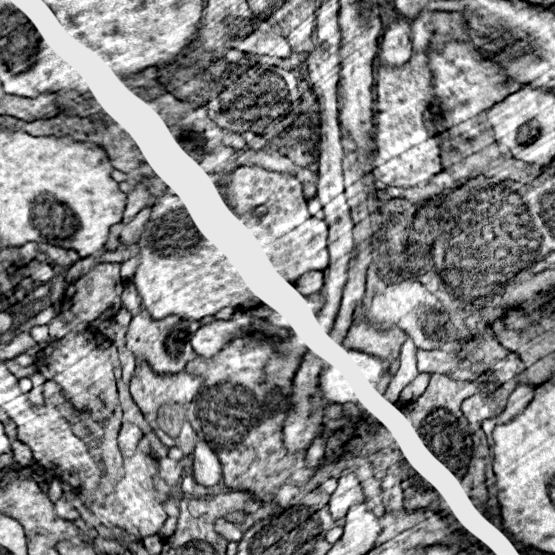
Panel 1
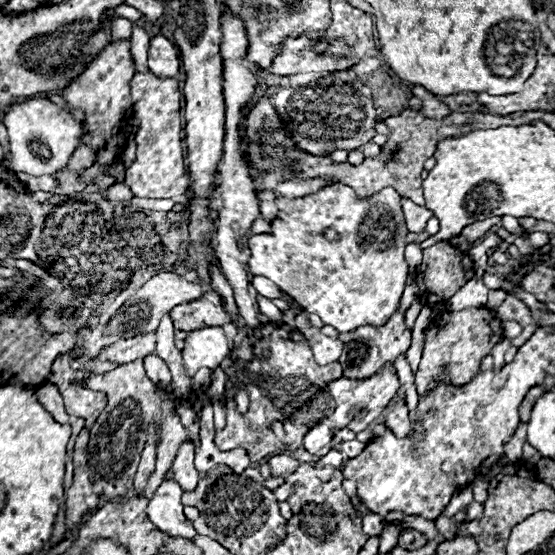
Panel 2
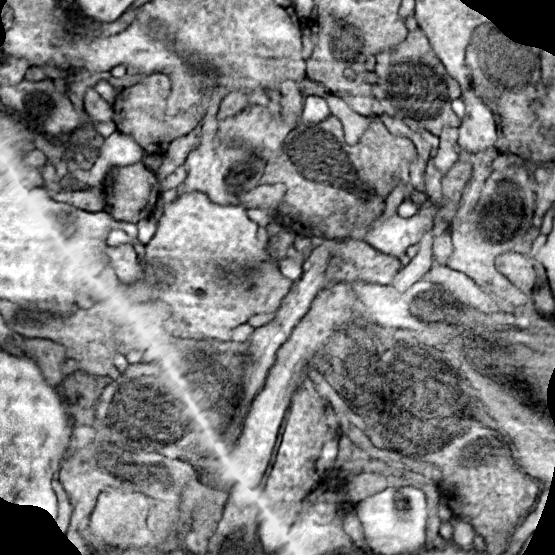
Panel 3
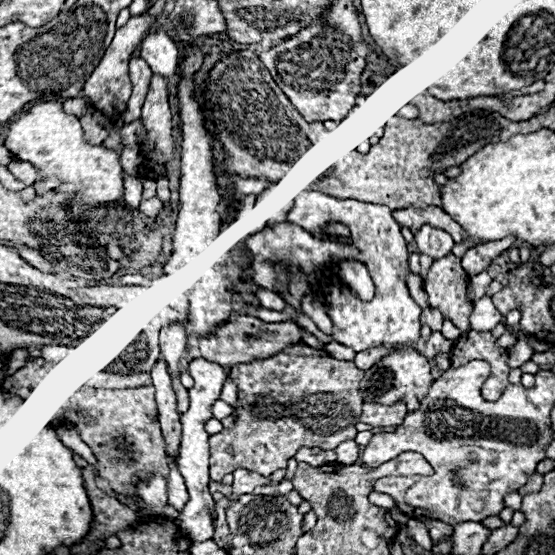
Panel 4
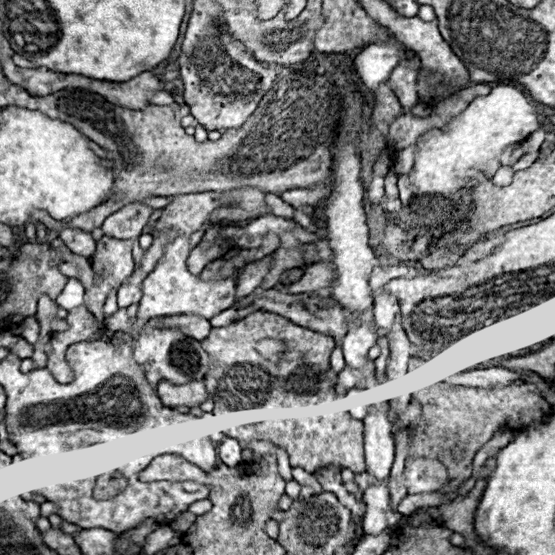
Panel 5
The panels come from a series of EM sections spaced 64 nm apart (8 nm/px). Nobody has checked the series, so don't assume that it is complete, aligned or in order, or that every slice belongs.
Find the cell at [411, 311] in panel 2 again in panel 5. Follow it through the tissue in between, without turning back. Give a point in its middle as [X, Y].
[117, 321]

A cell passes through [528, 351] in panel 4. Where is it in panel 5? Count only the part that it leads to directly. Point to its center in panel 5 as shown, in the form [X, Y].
[28, 328]

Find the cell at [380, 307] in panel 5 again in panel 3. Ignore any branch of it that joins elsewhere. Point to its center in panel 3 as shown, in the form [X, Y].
[417, 267]

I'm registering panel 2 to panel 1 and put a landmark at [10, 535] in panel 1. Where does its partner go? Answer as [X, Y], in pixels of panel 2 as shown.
[523, 538]

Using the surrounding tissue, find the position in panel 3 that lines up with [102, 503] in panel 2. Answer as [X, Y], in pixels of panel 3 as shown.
[532, 167]

